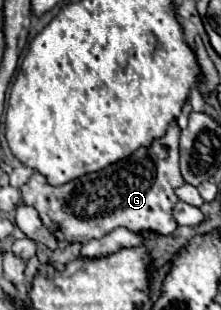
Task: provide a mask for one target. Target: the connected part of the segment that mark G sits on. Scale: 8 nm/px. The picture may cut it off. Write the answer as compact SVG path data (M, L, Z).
M172 123L166 135L150 147L142 147L102 171L82 175L58 187L48 185L40 173L34 173L20 189L22 201L38 211L44 227L48 227L58 241L84 245L90 239L104 237L116 227L126 227L130 231L148 229L168 235L176 229L172 207L178 197L174 195L174 187L184 185L178 167L178 139L180 129Z

